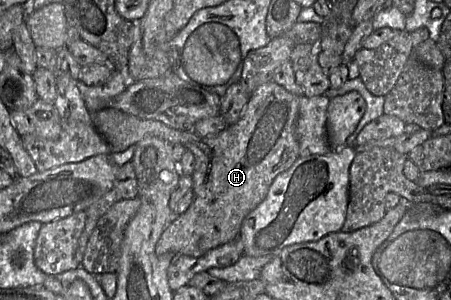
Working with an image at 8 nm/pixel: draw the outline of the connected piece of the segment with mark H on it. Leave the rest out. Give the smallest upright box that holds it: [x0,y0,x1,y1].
[92,80,300,257]

